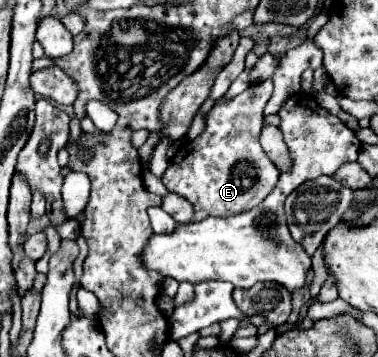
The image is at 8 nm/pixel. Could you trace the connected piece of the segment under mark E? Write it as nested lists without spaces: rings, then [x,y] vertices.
[[[264,80],[264,82],[256,82],[250,84],[250,88],[242,94],[238,94],[236,98],[224,102],[216,102],[216,106],[208,112],[208,128],[204,130],[204,134],[200,138],[196,138],[194,142],[186,142],[184,148],[180,148],[176,152],[176,156],[170,160],[162,182],[164,186],[186,198],[192,206],[194,206],[194,216],[190,222],[200,222],[208,216],[234,216],[234,214],[242,214],[248,212],[252,208],[256,208],[276,186],[278,182],[278,170],[276,166],[268,160],[268,156],[264,156],[264,150],[260,148],[260,132],[262,132],[262,110],[266,106],[266,102],[272,96],[272,80]]]

